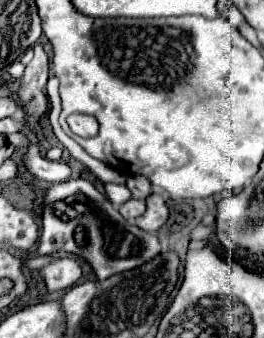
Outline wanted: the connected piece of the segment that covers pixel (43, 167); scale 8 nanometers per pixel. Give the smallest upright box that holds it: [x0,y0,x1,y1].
[22,144,70,182]

